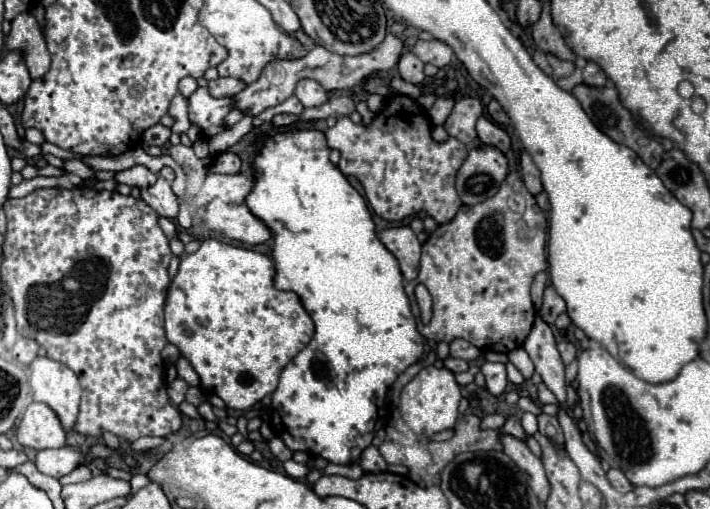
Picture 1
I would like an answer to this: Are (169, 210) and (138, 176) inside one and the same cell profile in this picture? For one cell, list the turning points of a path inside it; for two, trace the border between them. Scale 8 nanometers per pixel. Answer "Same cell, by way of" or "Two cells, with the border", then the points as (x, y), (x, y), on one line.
Two cells, with the border (138, 190), (143, 187), (151, 187), (151, 185), (155, 185), (156, 183)

